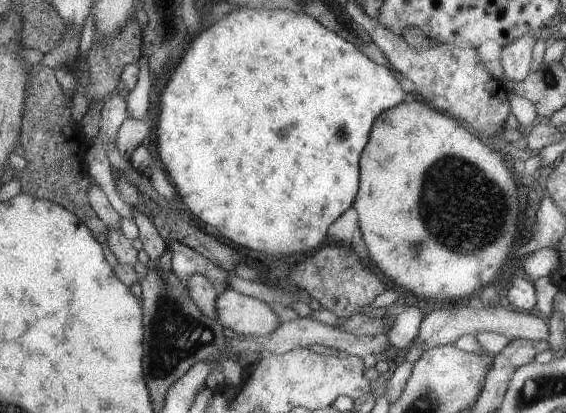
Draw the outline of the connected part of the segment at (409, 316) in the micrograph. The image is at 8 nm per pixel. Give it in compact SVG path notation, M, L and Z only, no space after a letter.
M416 305L407 306L393 321L393 326L387 331L393 352L392 356L400 359L410 347L415 337L419 335L420 327L425 318L424 311Z

